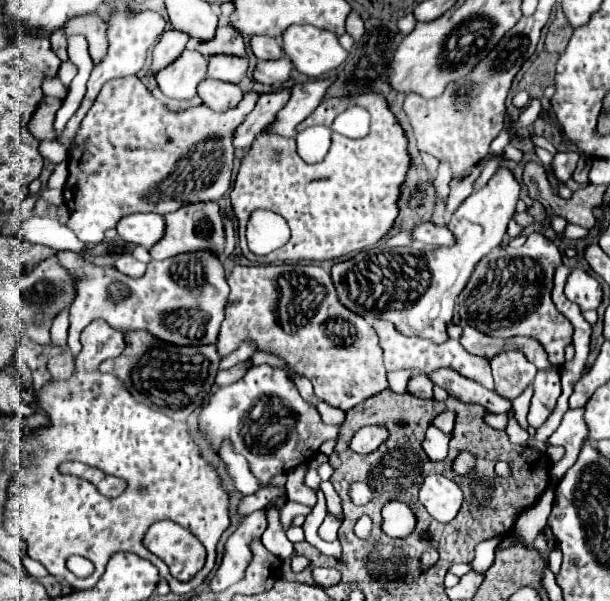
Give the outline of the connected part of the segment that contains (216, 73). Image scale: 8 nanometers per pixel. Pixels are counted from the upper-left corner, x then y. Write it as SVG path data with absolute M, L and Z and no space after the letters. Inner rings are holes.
M213 55L209 59L207 77L227 83L241 83L241 79L247 75L247 69L249 69L249 61L245 57Z

